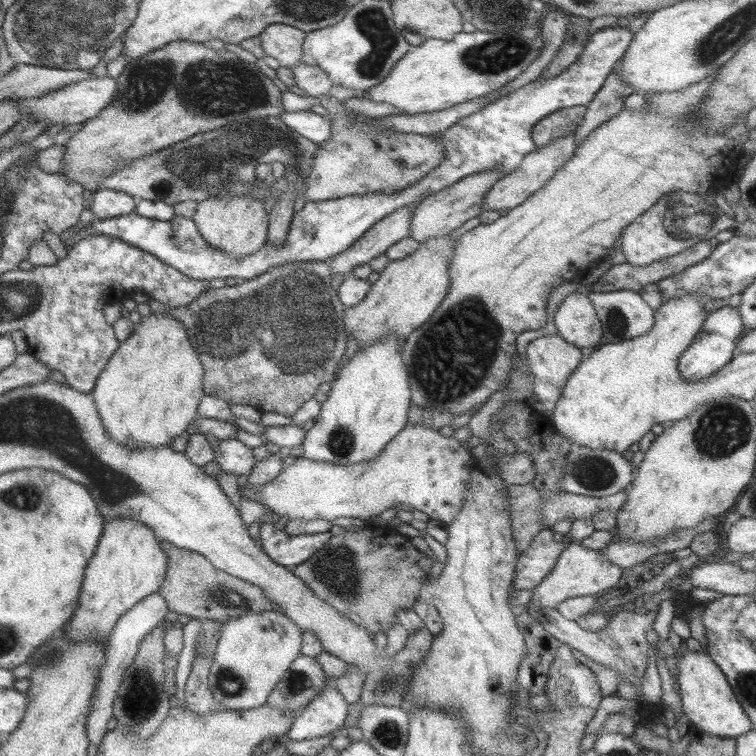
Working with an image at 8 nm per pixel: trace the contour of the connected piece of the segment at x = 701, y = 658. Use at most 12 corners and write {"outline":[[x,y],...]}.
{"outline":[[706,652],[677,656],[680,707],[705,734],[734,739],[751,721]]}

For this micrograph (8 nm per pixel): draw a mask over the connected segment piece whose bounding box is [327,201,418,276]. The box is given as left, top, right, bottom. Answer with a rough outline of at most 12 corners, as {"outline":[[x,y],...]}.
{"outline":[[403,205],[369,226],[348,249],[329,258],[331,275],[348,275],[407,237]]}

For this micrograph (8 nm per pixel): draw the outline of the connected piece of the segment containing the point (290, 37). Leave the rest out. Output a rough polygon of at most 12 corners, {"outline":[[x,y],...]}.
{"outline":[[281,24],[258,36],[264,56],[291,69],[302,58],[306,36]]}

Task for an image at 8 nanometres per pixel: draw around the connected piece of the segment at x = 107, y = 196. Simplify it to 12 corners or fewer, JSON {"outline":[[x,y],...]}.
{"outline":[[115,190],[93,193],[96,220],[125,216],[135,200]]}

